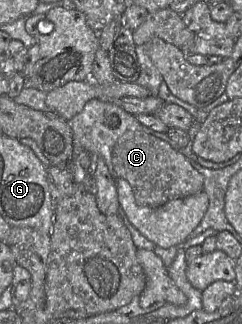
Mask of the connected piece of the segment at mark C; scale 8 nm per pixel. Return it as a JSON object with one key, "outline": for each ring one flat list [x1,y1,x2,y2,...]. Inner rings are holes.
{"outline":[[127,131,119,137,112,150,112,164,117,177,130,183,136,203,141,206,160,207,204,189,204,176,181,151,142,131]]}

